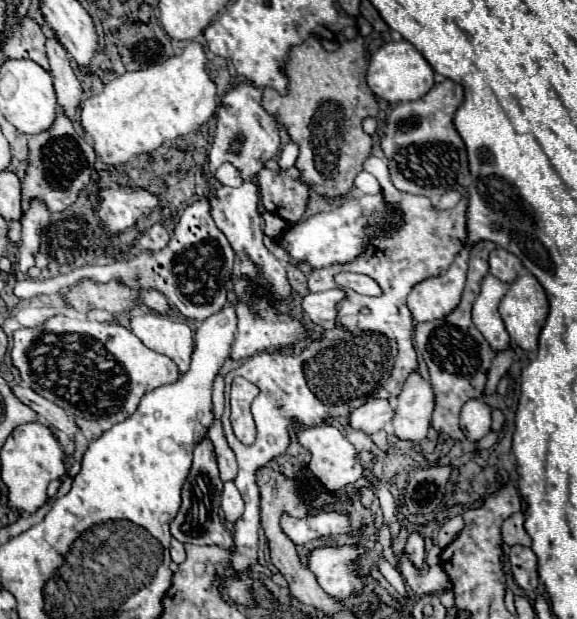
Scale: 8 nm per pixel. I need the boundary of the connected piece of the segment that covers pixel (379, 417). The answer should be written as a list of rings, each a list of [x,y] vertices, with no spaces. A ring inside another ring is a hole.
[[[374,398],[350,414],[350,426],[366,434],[374,434],[392,422],[392,414],[394,408],[386,398]]]

